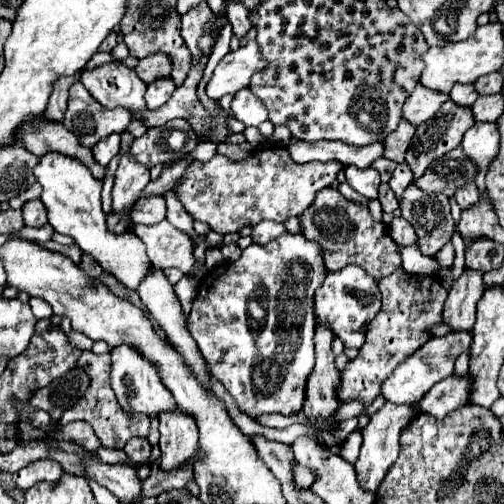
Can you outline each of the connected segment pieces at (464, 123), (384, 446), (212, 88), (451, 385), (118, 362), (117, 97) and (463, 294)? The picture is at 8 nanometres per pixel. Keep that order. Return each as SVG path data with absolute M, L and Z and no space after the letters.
M447 100L441 108L439 108L439 114L435 114L435 118L429 118L427 122L423 122L423 126L419 126L415 130L415 136L407 148L407 154L405 154L405 164L409 164L411 172L415 178L421 178L427 170L427 166L441 158L443 154L447 154L449 150L453 150L455 146L461 144L461 138L465 134L465 130L469 130L471 126L475 124L475 118L469 110L459 110L457 106L453 106L451 100Z
M385 402L381 410L371 414L369 424L361 430L363 444L361 444L361 452L359 452L359 460L355 464L355 470L357 470L357 478L359 478L361 486L367 488L369 492L375 492L379 488L379 482L385 478L389 466L399 456L399 436L401 436L401 430L411 422L411 418L413 418L411 406Z
M255 40L241 46L237 52L229 52L213 72L213 78L207 84L207 96L213 100L223 98L225 94L235 94L241 88L247 88L251 76L267 68L267 60L259 50Z
M443 378L437 382L419 402L421 410L433 414L435 418L445 418L451 410L467 404L467 394L471 388L471 378Z
M119 346L111 352L111 388L121 404L121 408L127 414L145 414L145 416L159 416L163 412L175 412L175 398L171 398L171 392L159 382L159 378L155 378L155 366L151 366L151 362L143 362L143 358L139 358L135 354L135 350L131 350L129 346Z
M121 62L101 64L93 70L85 68L81 72L81 82L93 94L93 98L101 102L101 106L123 106L131 112L145 110L145 84Z
M465 270L461 278L453 282L443 308L443 324L447 324L453 332L473 328L475 306L485 290L481 276L483 274L477 270Z

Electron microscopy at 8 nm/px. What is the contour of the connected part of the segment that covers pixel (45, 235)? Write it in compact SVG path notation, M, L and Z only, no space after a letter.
M51 224L49 226L41 226L41 228L27 228L23 226L19 232L11 234L13 238L23 238L23 240L33 240L33 242L45 242L45 240L51 240L55 234L55 230L51 230Z

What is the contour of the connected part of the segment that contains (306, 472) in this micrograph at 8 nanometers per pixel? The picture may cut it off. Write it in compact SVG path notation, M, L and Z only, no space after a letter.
M293 464L293 482L297 490L309 490L311 484L315 482L315 472L309 468L303 468L299 464Z

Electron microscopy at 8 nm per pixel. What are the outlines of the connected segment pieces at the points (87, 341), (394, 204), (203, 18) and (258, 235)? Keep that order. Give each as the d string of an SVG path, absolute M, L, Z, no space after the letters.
M73 330L69 334L69 342L71 342L71 346L75 346L79 350L91 350L91 346L93 346L91 338L87 338L87 336L79 334L79 332L73 332Z
M389 184L379 186L379 202L381 202L383 212L395 212L399 208L399 202L395 200L395 194Z
M201 2L197 8L191 8L181 16L181 36L191 56L199 54L197 40L199 40L199 34L203 34L203 22L211 22L211 18L215 18L215 14L207 6L207 2Z
M263 220L263 222L253 226L251 238L253 238L253 242L263 244L263 242L271 242L271 238L277 238L279 234L283 234L283 230L285 230L283 224L271 222L271 220Z

